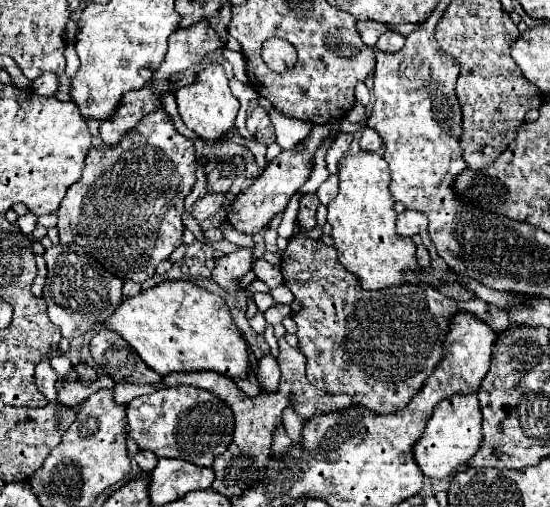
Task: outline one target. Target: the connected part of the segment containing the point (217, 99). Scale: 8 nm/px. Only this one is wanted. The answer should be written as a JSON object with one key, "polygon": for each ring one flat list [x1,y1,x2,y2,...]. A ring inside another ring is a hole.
{"polygon":[[216,63,206,67,202,73,198,73,200,81,190,85,190,87,180,87,174,95,176,95,176,103,178,103,178,111,182,121,186,123,186,127,194,133,198,133,198,137,208,143,214,145,218,141,222,141,224,133,228,133,234,125,236,113,238,113,238,99,230,93,228,87,228,77,224,73,224,69]]}

